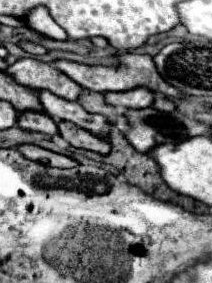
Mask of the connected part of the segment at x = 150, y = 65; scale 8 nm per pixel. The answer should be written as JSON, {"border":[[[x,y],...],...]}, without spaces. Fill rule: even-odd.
{"border":[[[118,53],[116,55],[118,65],[116,67],[104,67],[104,65],[80,65],[80,63],[72,63],[72,61],[56,61],[56,69],[66,73],[72,81],[76,81],[80,87],[88,89],[88,91],[96,91],[96,93],[108,93],[108,91],[128,91],[134,87],[146,87],[154,93],[162,93],[168,99],[184,99],[184,93],[180,93],[178,89],[174,89],[172,85],[168,85],[156,71],[156,65],[152,61],[150,55],[138,55],[138,53]]]}

